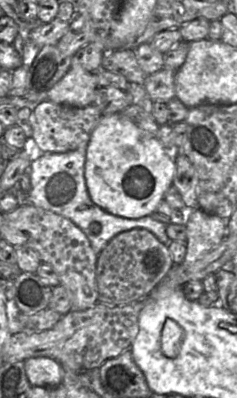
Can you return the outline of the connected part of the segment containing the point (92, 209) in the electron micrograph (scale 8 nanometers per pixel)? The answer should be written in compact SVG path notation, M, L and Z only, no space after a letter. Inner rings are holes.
M79 146L66 153L36 153L35 148L29 147L29 149L32 150L31 189L28 193L31 205L52 211L72 221L84 232L96 255L100 254L113 237L135 228L149 230L166 246L172 242L166 234L166 224L154 220L151 216L138 219L119 217L106 212L92 202L84 176L87 146ZM94 222L101 224L101 231L96 235L90 231L90 225Z

